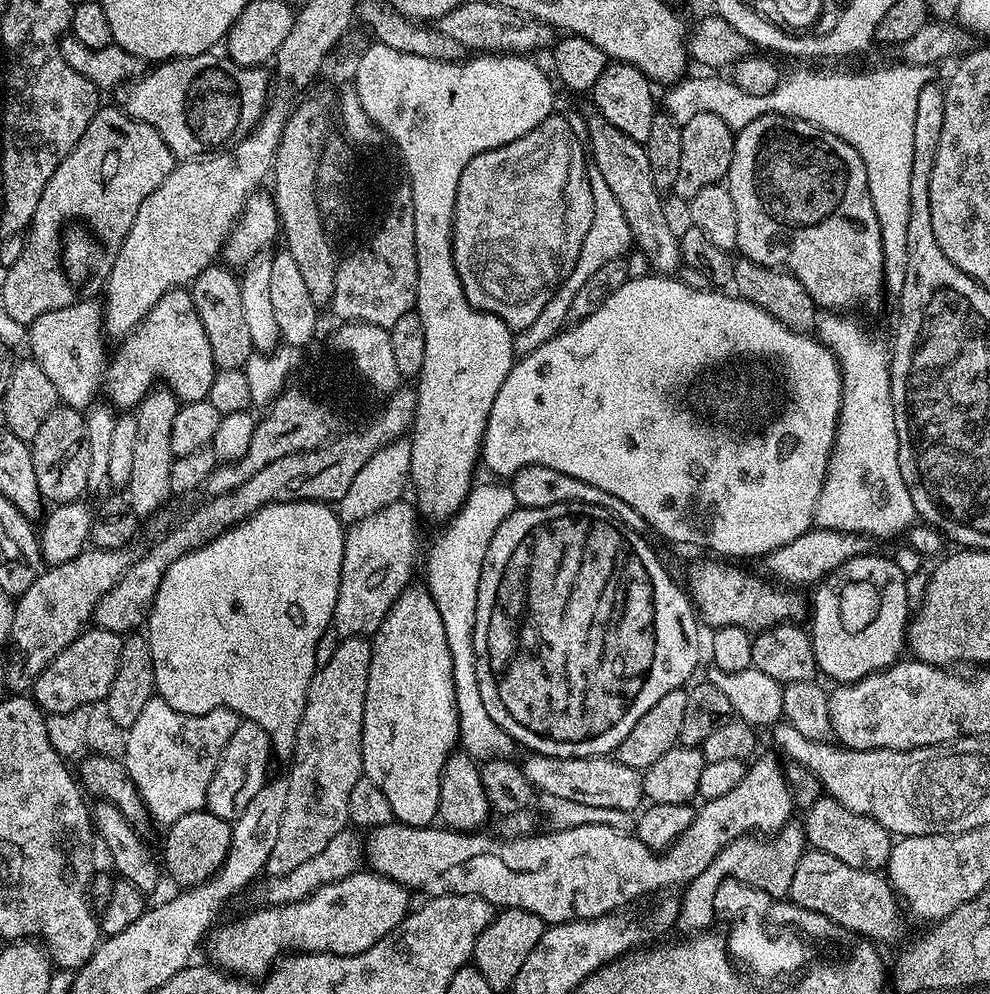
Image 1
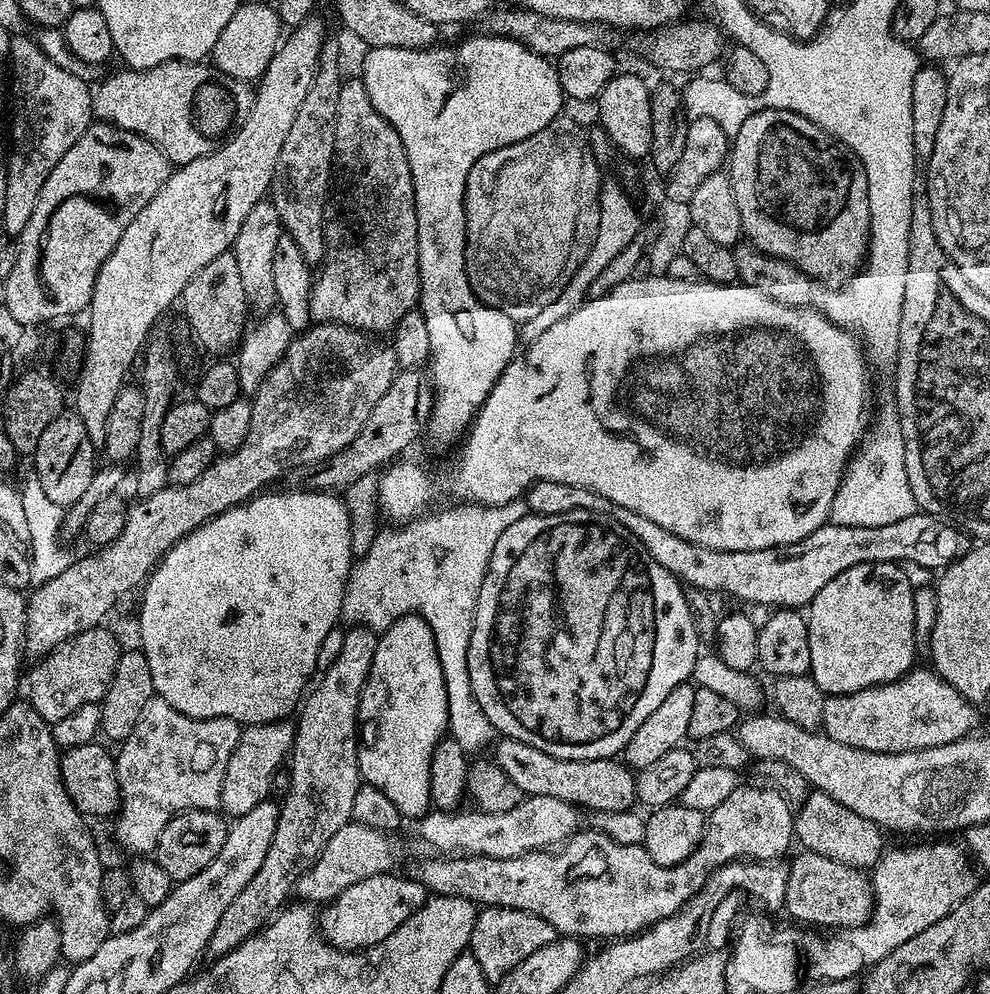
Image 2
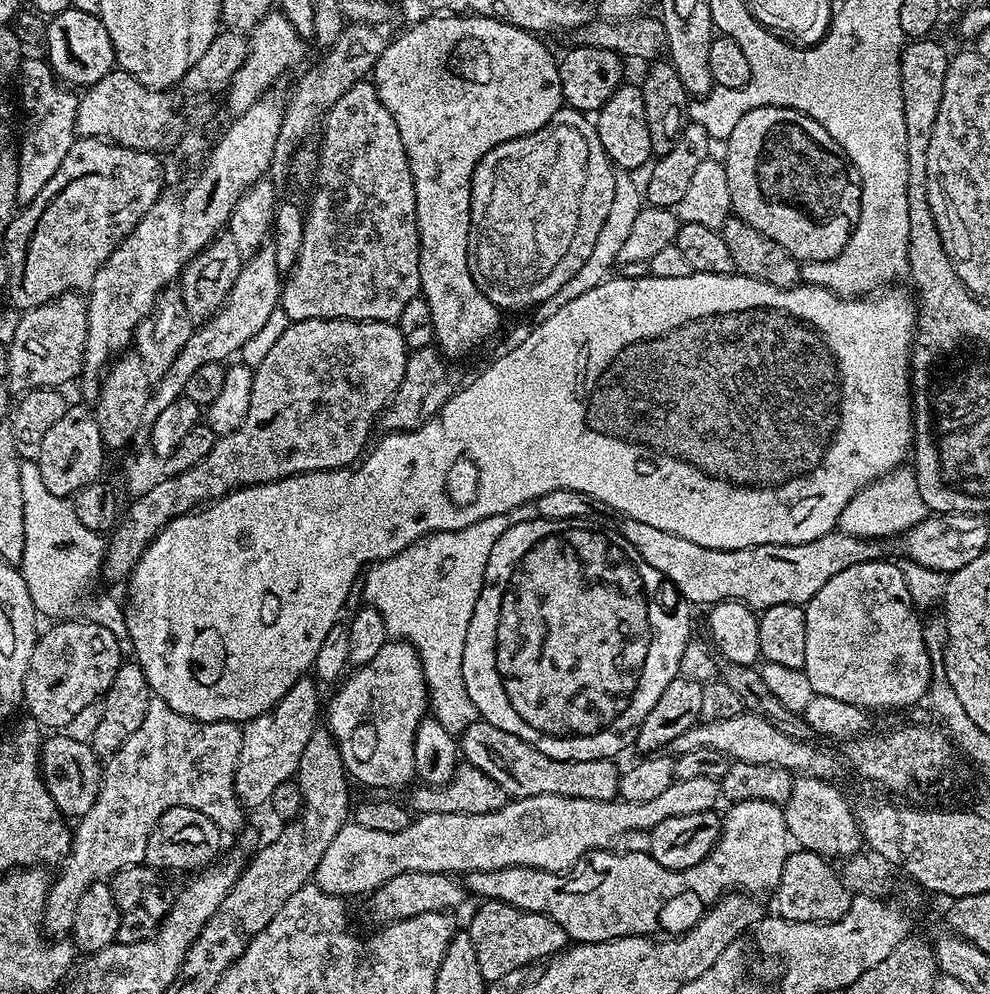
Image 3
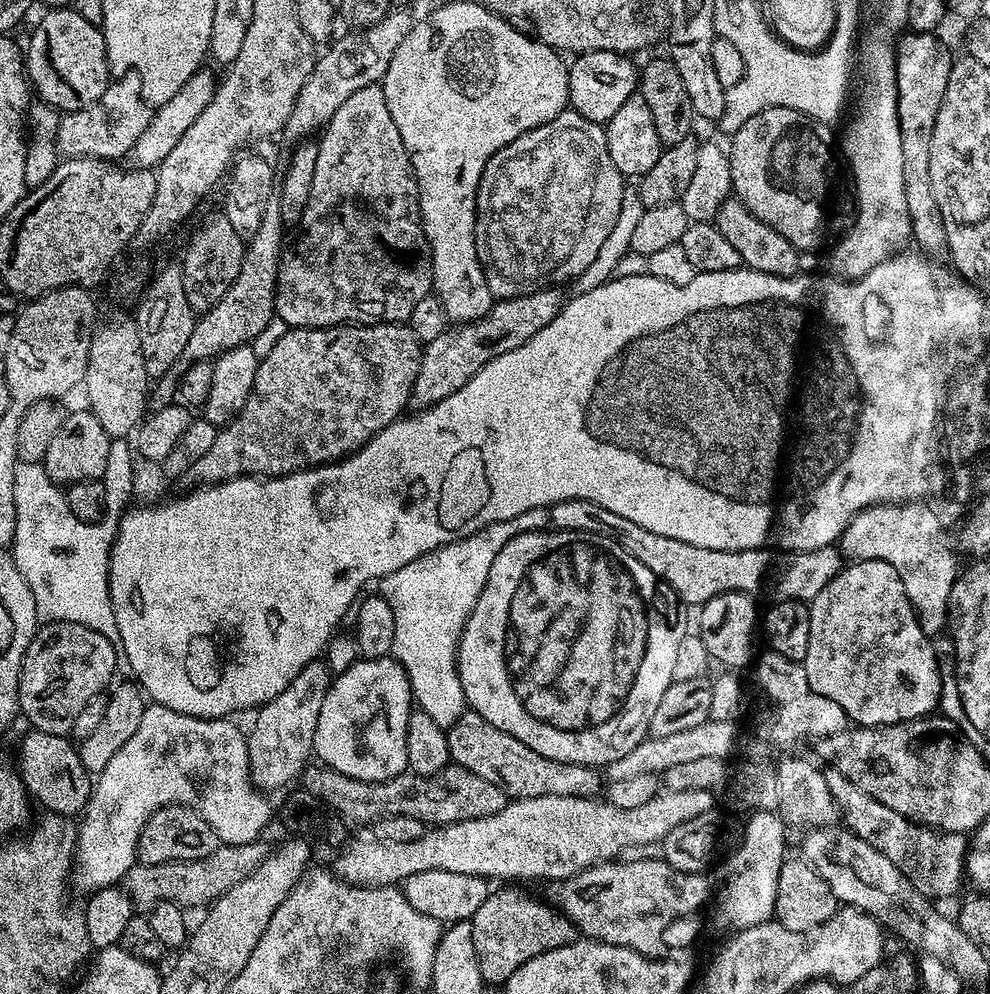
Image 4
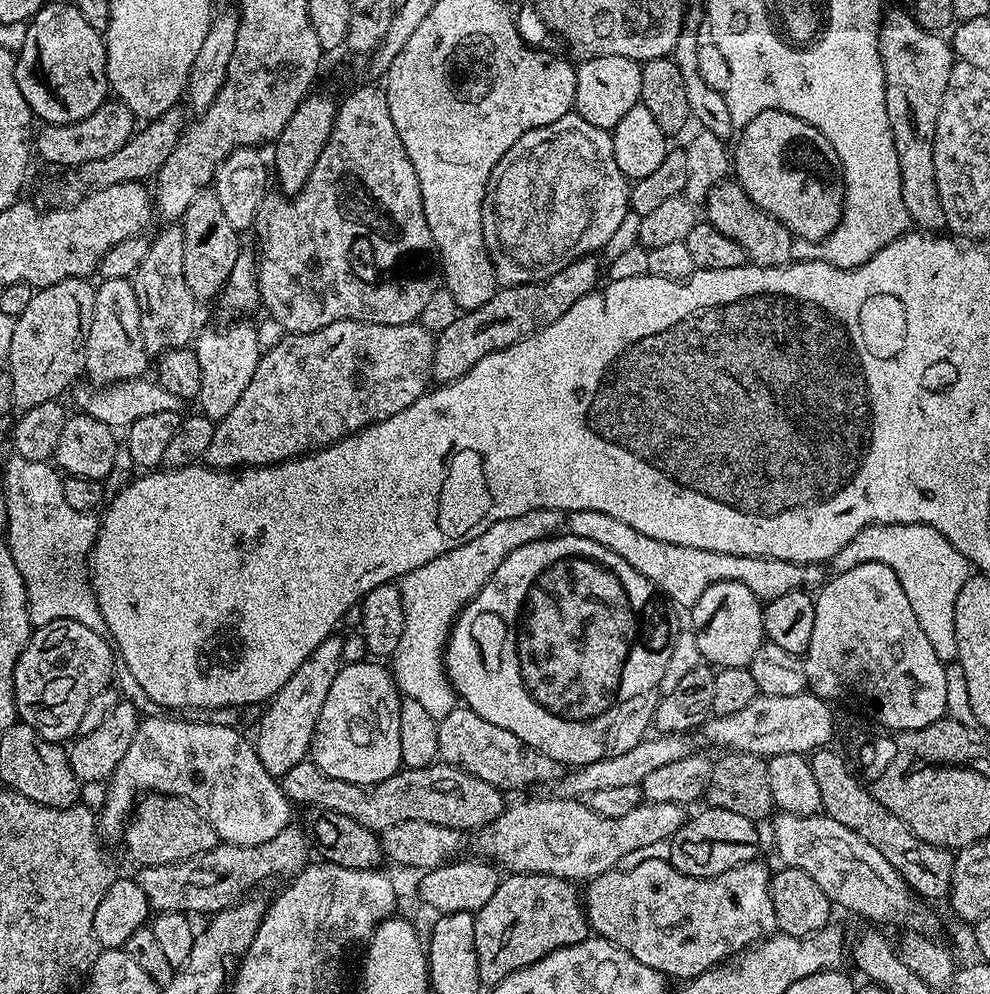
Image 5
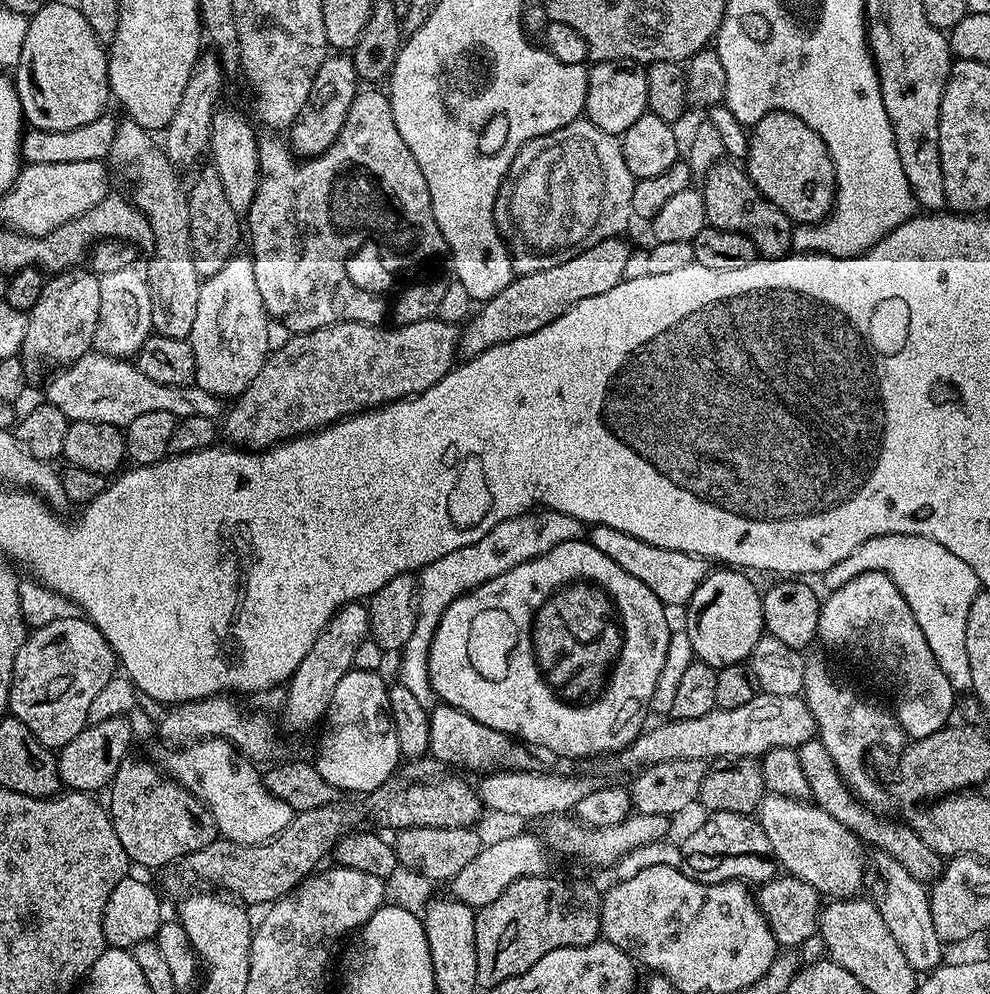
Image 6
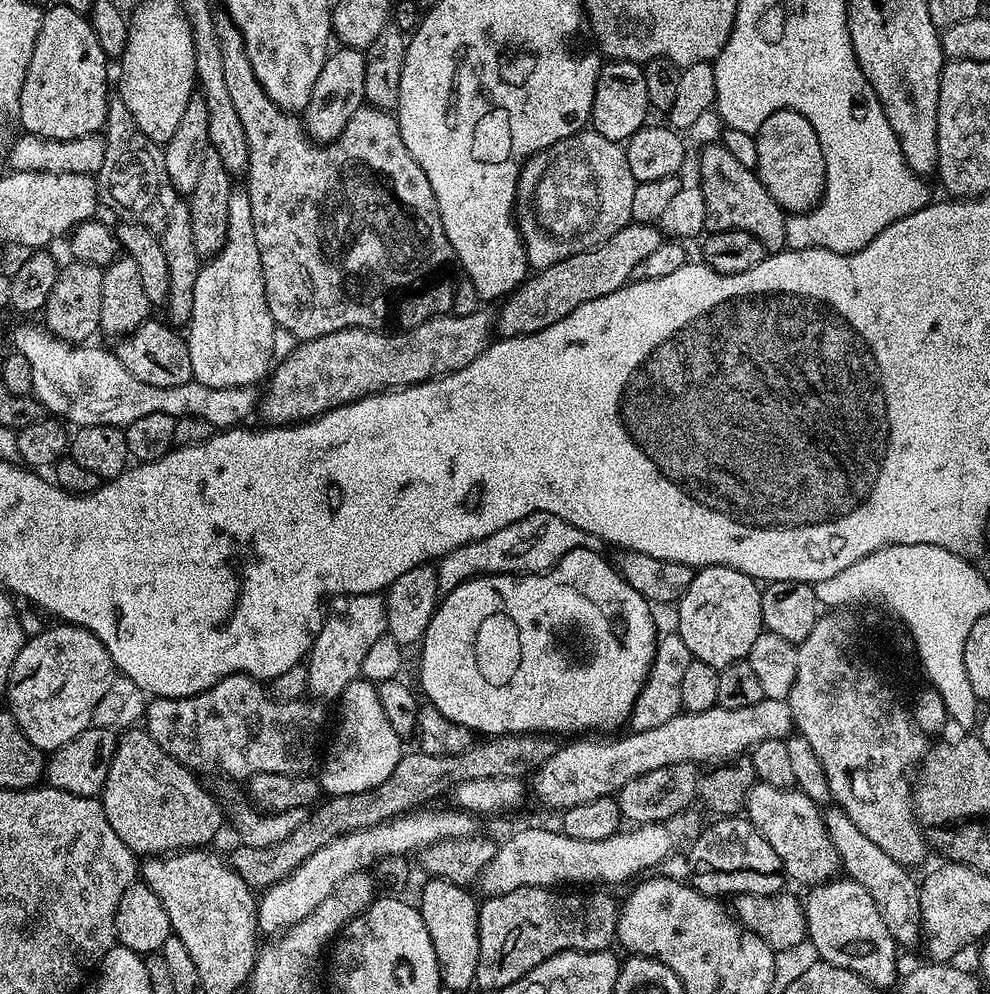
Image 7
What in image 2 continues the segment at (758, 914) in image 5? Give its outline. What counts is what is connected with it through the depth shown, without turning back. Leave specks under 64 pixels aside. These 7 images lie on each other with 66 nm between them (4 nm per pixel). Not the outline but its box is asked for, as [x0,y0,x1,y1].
[414,784,795,938]

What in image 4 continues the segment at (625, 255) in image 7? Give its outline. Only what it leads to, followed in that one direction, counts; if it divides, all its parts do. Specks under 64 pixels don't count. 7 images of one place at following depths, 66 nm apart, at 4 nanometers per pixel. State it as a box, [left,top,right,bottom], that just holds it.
[411,287,566,410]

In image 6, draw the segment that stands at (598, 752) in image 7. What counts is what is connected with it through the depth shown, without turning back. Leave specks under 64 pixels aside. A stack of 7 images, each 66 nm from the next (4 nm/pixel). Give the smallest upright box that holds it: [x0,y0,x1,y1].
[615,692,816,769]

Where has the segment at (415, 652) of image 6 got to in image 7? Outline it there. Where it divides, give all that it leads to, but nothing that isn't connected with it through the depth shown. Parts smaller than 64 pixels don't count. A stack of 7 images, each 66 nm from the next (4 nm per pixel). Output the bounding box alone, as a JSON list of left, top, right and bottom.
[436,512,602,592]

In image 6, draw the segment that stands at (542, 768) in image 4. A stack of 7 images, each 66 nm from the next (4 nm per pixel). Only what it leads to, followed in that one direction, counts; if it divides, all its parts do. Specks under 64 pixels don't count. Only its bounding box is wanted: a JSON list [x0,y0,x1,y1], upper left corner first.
[428,702,533,774]

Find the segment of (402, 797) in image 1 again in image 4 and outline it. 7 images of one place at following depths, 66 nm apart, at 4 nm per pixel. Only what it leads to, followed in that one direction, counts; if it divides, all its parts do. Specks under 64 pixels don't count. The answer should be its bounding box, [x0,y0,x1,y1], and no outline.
[312,655,414,780]

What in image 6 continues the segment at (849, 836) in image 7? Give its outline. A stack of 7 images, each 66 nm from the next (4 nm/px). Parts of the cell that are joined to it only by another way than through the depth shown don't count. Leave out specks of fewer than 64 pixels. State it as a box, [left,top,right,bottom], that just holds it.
[874,851,946,974]

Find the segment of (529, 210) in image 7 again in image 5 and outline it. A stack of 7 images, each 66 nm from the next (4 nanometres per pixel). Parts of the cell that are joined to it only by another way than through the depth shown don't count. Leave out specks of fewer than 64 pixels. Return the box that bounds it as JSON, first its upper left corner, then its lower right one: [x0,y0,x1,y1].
[482,114,630,288]

